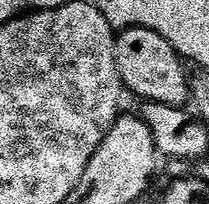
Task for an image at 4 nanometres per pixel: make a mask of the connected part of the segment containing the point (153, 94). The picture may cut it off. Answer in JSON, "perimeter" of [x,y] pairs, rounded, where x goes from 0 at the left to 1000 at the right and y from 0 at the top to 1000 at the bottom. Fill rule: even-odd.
{"perimeter":[[[603,132],[555,172],[555,314],[574,397],[617,451],[656,466],[656,490],[770,505],[799,525],[880,534],[909,505],[909,368],[880,353],[885,294],[794,201],[718,142]]]}

